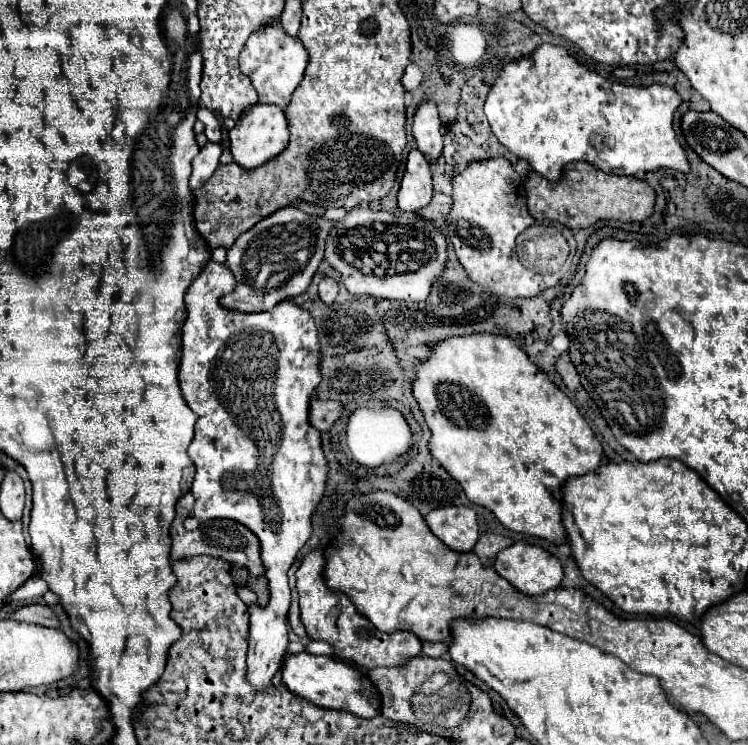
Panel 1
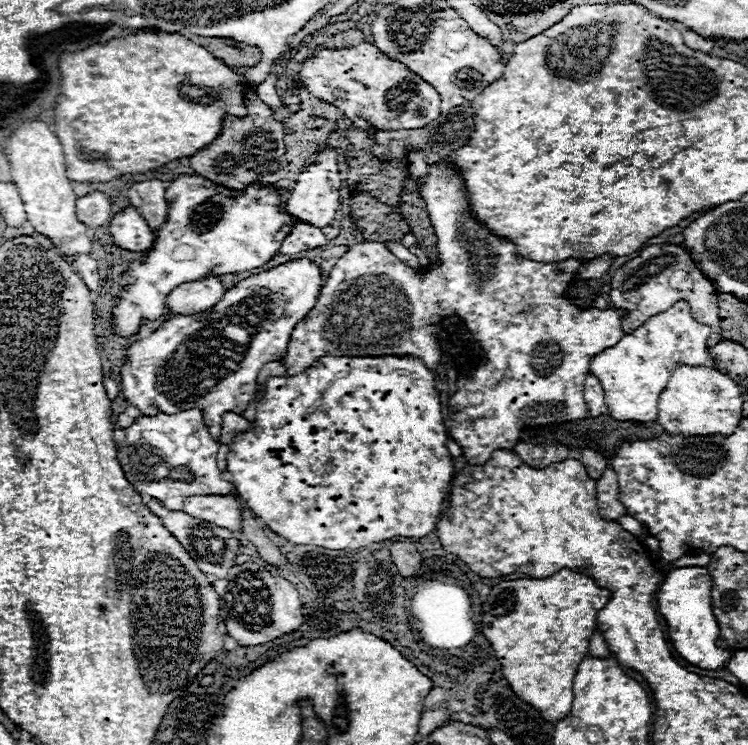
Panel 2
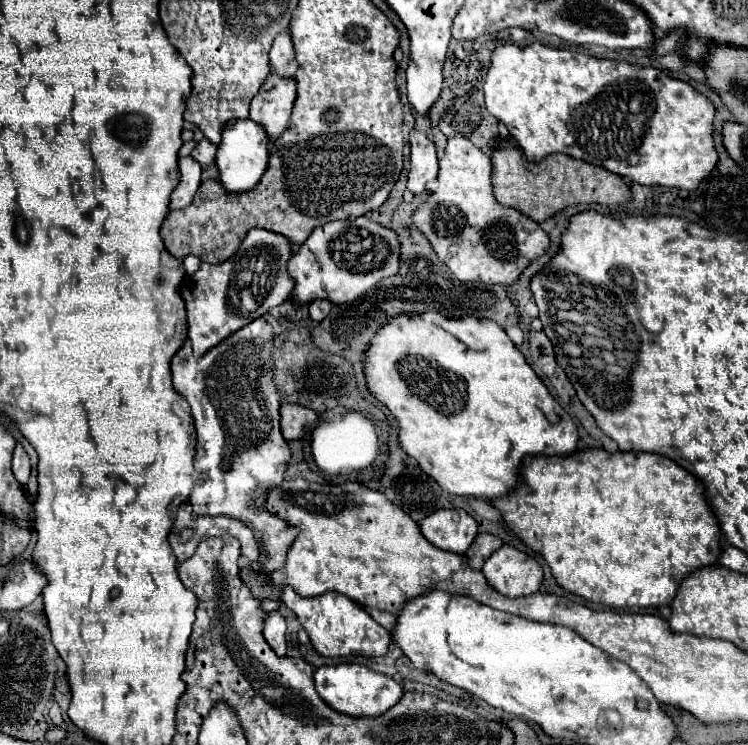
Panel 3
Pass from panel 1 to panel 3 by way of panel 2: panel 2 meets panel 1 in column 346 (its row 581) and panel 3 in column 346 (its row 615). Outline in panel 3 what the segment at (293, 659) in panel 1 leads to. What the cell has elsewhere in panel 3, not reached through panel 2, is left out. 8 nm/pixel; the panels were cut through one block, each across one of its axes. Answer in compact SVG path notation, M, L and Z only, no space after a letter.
M342 662L336 666L334 664L320 666L314 672L314 686L316 686L316 692L322 696L322 700L330 704L330 708L348 716L378 716L390 710L404 694L402 686L390 676L378 674L368 666L350 664L350 662Z

